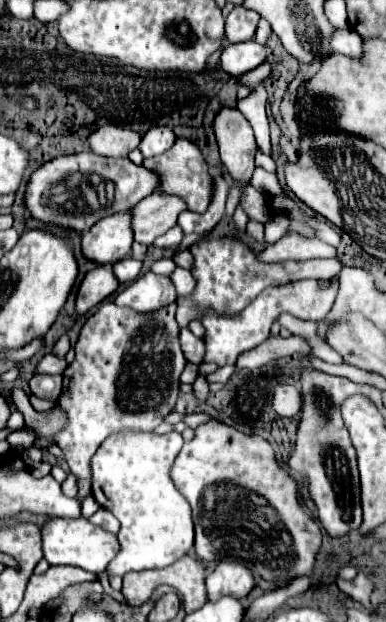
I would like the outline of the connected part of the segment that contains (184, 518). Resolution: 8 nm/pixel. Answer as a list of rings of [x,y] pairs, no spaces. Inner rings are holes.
[[[125,432],[107,438],[91,460],[93,498],[119,522],[119,554],[107,566],[109,576],[133,570],[165,568],[193,548],[191,506],[169,478],[169,468],[183,446],[179,432],[155,436],[151,432]]]

